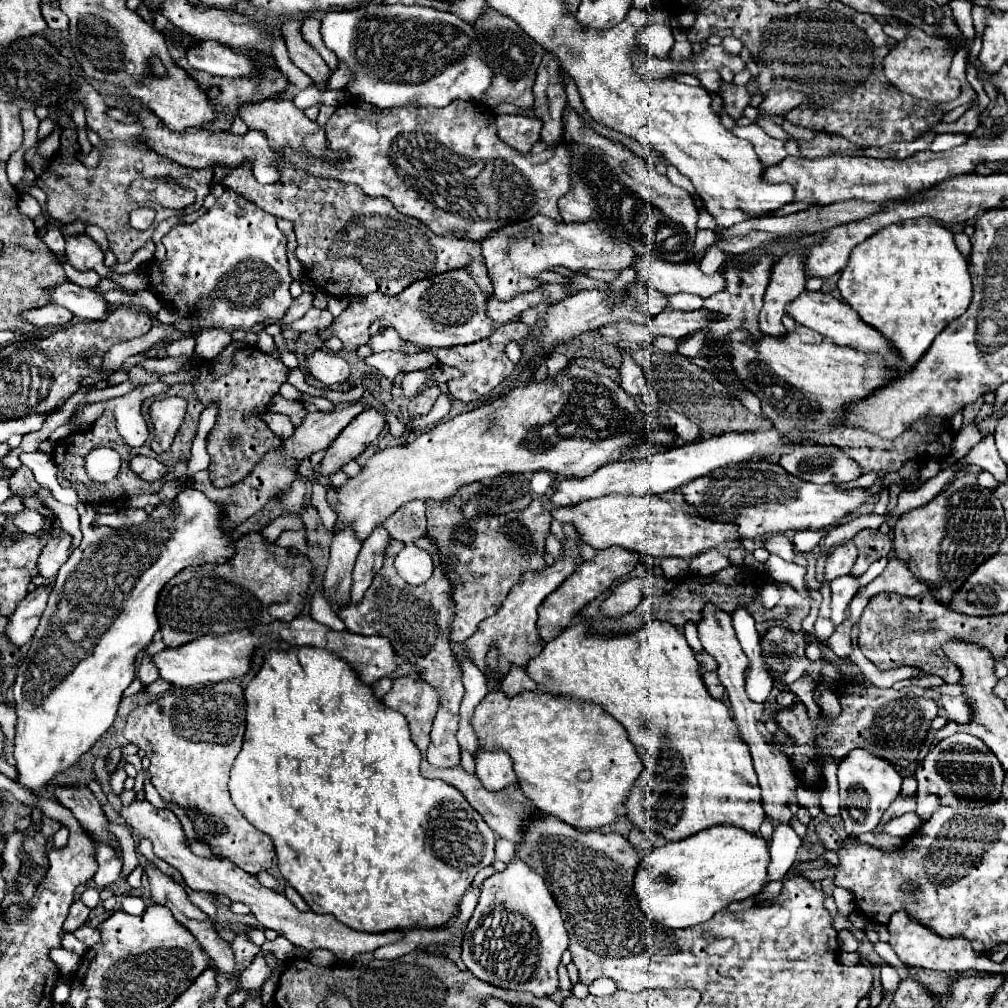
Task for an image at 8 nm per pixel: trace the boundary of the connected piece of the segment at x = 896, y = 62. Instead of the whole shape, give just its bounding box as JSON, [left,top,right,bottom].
[884,26,962,102]

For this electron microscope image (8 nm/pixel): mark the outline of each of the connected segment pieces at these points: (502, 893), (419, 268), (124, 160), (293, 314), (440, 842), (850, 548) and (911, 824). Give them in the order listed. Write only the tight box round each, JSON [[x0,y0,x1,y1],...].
[[462,856,568,996],[222,166,482,296],[36,128,212,262],[280,292,314,324],[230,646,496,932],[824,542,856,582],[882,812,922,838]]

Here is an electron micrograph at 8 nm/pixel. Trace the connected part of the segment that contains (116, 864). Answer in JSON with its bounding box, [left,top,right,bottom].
[94,844,122,886]

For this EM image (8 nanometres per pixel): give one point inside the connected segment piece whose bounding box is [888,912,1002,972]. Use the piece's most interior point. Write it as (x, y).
(915, 945)

